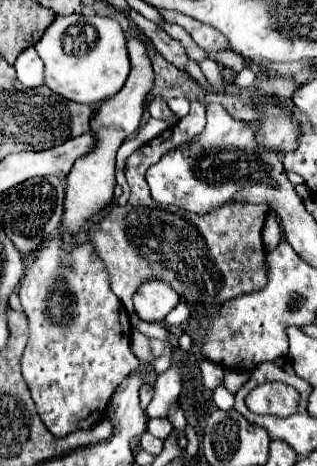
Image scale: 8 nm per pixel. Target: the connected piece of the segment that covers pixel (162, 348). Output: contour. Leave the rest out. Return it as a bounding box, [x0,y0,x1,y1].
[149,338,173,362]

